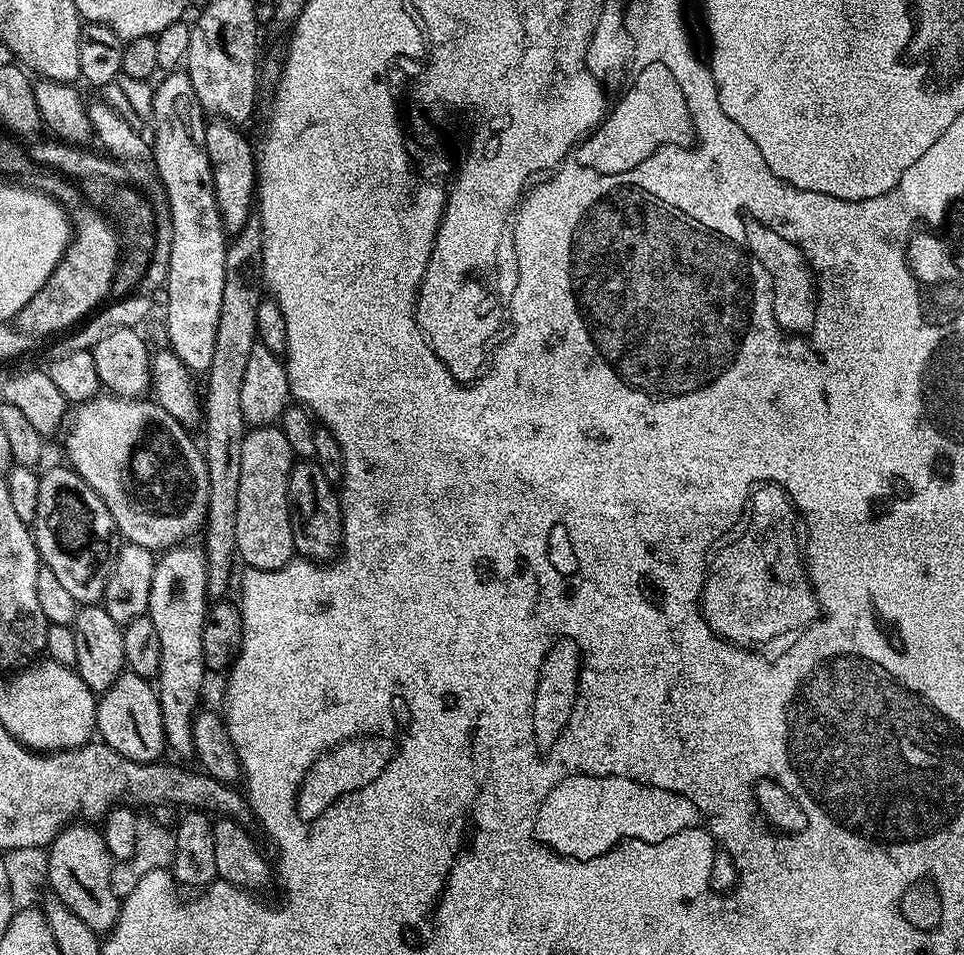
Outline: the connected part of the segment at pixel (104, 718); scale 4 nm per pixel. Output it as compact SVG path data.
M125 670L110 686L110 690L99 693L96 702L96 732L103 743L108 744L122 758L130 758L139 764L155 764L166 752L164 739L164 727L162 726L162 710L160 709L160 697L156 694L153 681L146 676L139 676L137 672Z

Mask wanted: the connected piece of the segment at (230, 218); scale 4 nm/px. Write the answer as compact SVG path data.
M212 118L205 123L206 150L212 167L214 190L224 231L235 234L244 229L250 219L248 207L258 196L258 156L252 153L252 144L243 136L241 129L228 119Z

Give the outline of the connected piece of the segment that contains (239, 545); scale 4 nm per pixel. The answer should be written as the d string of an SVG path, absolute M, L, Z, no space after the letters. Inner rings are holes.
M267 424L266 426L262 426L261 428L249 427L247 431L244 433L244 441L242 442L242 479L238 481L238 518L236 519L236 554L237 557L242 561L245 560L245 565L248 568L257 568L258 570L262 570L265 572L266 570L278 570L282 566L286 566L289 564L291 560L297 555L296 547L294 546L294 534L292 533L292 513L288 510L288 475L292 473L292 465L294 463L294 457L292 454L292 447L290 446L290 442L286 442L286 434L283 430L280 429L276 424Z

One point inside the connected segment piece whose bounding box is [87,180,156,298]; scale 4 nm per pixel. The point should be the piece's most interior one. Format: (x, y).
(131, 212)

